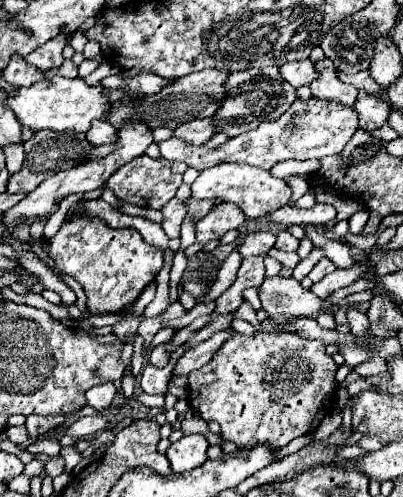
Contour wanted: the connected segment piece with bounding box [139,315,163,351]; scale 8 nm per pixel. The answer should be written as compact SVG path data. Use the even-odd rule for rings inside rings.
M157 315L157 317L147 317L147 319L141 321L141 325L139 325L139 335L143 337L143 351L147 351L147 349L151 347L151 341L153 341L155 333L157 333L161 327L163 327L163 325L161 325L161 317L159 317L159 315Z

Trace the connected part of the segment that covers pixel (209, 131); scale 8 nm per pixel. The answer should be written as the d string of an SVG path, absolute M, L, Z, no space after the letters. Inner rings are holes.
M193 119L187 123L181 123L177 129L173 129L173 137L183 139L185 143L201 145L213 135L213 121L211 119Z

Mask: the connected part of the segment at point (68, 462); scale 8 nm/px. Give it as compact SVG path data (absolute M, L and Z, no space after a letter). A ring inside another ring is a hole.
M73 445L61 449L61 455L65 459L65 473L71 473L75 469L75 465L81 461L81 453Z

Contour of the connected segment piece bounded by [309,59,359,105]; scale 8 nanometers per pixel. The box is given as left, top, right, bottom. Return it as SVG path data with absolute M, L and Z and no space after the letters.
M319 59L315 61L315 69L319 71L319 79L309 85L315 97L319 99L329 99L329 101L339 101L343 105L353 105L357 99L357 89L353 85L343 83L337 77L337 69L329 59Z

